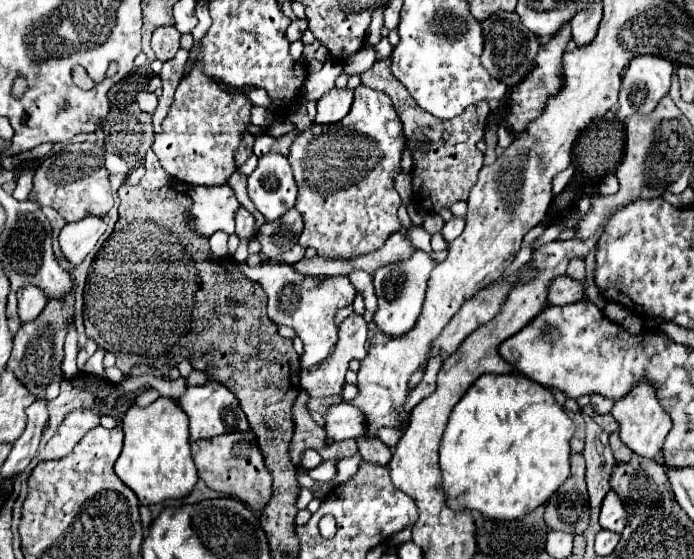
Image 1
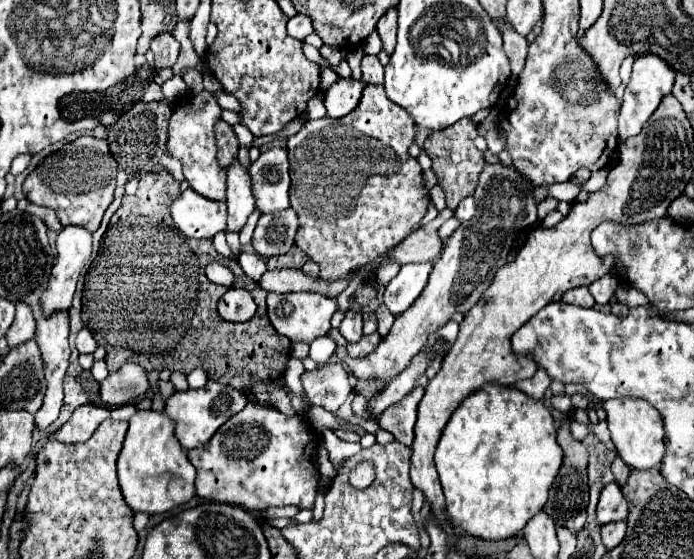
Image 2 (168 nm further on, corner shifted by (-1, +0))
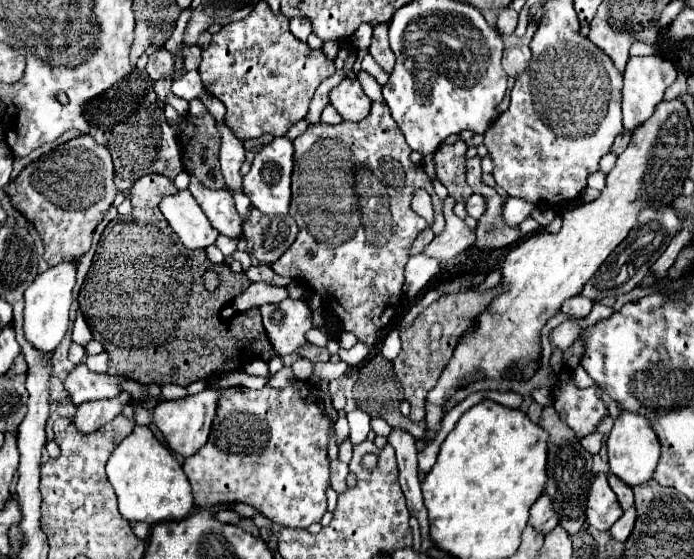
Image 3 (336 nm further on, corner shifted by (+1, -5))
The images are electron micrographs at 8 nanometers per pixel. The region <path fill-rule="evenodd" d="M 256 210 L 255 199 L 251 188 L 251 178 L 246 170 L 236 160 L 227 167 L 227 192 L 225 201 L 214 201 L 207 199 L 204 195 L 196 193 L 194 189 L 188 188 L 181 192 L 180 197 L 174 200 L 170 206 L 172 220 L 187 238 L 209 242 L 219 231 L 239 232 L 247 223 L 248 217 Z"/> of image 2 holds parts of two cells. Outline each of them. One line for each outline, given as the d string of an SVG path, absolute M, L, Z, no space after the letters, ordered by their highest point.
M236 160L227 167L227 228L226 232L239 232L247 223L248 217L256 210L255 199L251 188L251 178Z
M188 188L181 192L180 197L174 200L170 206L172 220L176 223L177 230L180 230L187 238L209 242L219 231L227 228L227 203L225 201L214 201L207 199L204 195L196 193L194 189Z

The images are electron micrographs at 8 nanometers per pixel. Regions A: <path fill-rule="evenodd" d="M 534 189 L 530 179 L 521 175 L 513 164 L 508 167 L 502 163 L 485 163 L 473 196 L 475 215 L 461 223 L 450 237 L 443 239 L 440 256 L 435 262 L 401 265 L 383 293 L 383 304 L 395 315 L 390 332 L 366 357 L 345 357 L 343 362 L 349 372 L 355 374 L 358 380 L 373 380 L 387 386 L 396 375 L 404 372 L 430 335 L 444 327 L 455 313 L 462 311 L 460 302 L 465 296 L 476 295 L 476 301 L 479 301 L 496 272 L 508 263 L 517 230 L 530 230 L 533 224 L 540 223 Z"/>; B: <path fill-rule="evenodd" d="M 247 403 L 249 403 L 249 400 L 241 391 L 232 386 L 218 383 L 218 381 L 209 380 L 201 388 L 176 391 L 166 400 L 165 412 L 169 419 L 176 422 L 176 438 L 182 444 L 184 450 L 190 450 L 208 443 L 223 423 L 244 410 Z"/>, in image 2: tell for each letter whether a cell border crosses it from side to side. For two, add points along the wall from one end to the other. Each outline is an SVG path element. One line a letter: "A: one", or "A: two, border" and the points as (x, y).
A: two, border (433, 262), (427, 282), (420, 294), (408, 308), (395, 316)
B: one

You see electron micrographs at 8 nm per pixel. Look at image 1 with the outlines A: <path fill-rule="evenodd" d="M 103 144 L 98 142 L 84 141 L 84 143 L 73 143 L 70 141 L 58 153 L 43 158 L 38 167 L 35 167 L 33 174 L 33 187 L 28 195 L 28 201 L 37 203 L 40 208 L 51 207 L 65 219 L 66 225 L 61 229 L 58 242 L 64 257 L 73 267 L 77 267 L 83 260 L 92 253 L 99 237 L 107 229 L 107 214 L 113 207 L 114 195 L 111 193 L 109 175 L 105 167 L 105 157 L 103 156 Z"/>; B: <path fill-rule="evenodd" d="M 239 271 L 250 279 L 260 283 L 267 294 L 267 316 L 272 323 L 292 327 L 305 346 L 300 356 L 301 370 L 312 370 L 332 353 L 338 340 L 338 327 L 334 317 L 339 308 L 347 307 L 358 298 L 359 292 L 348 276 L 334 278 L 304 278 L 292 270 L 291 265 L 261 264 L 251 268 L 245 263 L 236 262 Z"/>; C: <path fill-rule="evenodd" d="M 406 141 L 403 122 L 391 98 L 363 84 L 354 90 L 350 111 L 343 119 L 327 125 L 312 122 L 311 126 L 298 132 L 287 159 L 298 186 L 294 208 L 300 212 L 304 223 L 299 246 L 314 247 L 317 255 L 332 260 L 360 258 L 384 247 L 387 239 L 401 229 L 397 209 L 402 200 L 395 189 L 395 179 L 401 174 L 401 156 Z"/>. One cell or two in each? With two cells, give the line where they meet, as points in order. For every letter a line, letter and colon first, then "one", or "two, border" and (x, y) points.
A: two, border (105, 216), (88, 215), (76, 221), (66, 222)
B: one
C: one

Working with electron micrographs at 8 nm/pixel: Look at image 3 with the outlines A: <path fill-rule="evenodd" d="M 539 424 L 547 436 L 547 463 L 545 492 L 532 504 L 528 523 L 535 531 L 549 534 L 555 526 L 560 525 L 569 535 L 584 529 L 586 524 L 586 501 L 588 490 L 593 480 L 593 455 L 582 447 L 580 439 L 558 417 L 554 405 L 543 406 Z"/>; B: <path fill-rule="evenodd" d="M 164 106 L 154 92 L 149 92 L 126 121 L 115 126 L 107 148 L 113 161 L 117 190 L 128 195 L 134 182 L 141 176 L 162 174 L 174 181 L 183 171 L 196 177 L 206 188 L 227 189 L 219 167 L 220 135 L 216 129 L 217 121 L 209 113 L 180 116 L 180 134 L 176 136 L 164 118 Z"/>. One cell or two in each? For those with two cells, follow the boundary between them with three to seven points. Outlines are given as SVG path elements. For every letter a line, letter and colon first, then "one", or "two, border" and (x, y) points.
A: two, border (544, 492), (550, 496), (553, 509), (558, 514), (559, 524)
B: two, border (177, 136), (177, 148), (184, 170)

